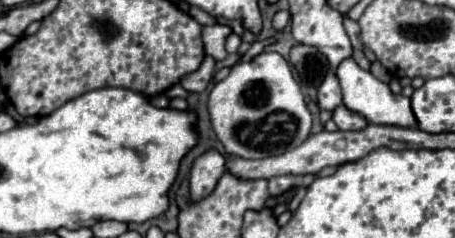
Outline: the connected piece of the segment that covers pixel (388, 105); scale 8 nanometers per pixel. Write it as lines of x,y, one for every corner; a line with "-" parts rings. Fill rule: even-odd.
347,57
339,63
335,69
337,79
343,89
343,105
353,111
363,115
369,123
381,123
381,125
399,125
399,127
417,127
417,117
411,109
411,99
405,95
393,95
389,85
381,83
375,79
371,73
363,71
353,57

